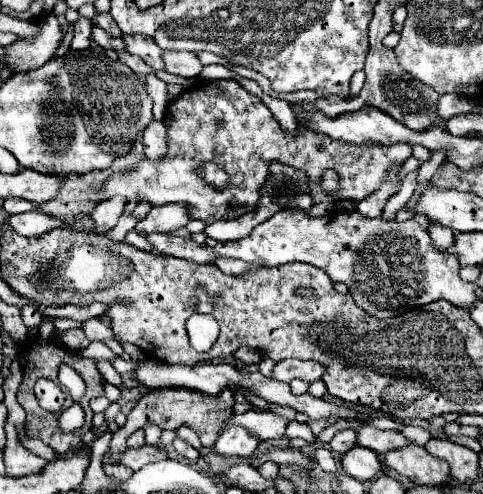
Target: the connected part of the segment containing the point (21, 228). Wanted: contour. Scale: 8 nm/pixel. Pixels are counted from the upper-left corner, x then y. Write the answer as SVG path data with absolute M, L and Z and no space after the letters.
M33 210L33 212L11 216L9 226L13 230L17 230L17 234L21 234L21 236L41 236L53 228L65 226L65 220L45 214L45 212L39 212L39 210Z

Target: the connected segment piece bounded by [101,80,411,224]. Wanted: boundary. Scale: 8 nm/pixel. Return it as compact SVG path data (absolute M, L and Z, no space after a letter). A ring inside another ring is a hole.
M213 80L185 90L173 104L167 106L163 122L169 134L167 156L159 162L143 158L139 168L111 176L101 188L105 198L137 196L139 200L149 200L153 206L187 202L193 218L211 224L251 212L261 198L259 188L267 180L269 164L275 160L301 168L309 174L313 202L317 204L339 200L361 202L381 186L391 164L405 162L411 156L411 146L405 142L395 142L393 146L381 146L377 142L341 142L327 134L309 130L305 122L301 122L299 132L291 136L279 126L271 110L257 96L249 94L237 80ZM197 162L215 162L221 166L229 176L225 188L215 190L215 186L197 178ZM321 170L337 170L339 188L333 194L325 194L325 190L321 190Z

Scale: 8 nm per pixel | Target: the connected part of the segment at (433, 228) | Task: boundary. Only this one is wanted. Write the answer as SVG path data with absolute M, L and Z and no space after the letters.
M429 222L429 234L431 234L433 244L435 244L439 250L453 250L455 236L453 236L451 230L445 230L445 226L437 226L437 224Z

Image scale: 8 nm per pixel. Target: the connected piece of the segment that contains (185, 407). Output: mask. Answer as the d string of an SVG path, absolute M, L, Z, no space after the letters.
M149 390L127 416L127 424L121 426L117 432L113 432L109 450L101 456L101 462L102 464L119 464L120 456L127 448L127 436L147 424L157 424L163 430L177 430L181 426L187 426L199 434L203 446L213 448L213 442L225 428L227 418L233 414L233 404L235 400L231 390L223 390L221 394L215 394L215 396L197 394L195 390Z

